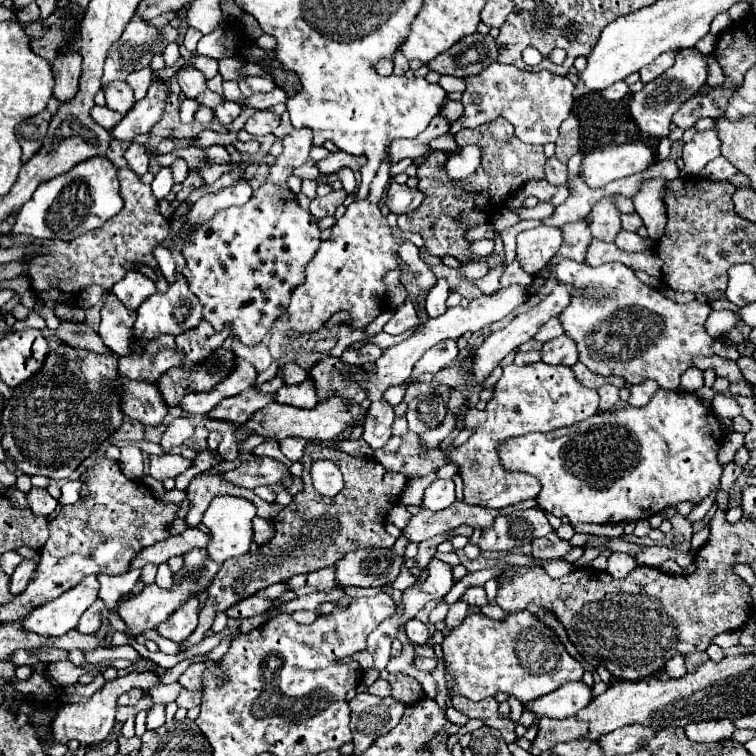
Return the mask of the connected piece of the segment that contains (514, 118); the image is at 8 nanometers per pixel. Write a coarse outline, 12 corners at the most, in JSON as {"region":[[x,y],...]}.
{"region":[[493,62],[467,76],[449,134],[505,118],[525,144],[557,140],[565,76]]}

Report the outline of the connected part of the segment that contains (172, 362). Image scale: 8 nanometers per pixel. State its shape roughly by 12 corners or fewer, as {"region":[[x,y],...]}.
{"region":[[175,338],[149,342],[147,354],[117,358],[119,376],[155,384],[179,366]]}

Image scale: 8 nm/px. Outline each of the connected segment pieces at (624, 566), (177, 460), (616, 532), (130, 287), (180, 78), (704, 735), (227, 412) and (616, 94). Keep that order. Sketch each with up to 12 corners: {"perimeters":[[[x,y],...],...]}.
{"perimeters":[[[615,552],[609,558],[607,574],[625,578],[637,568],[637,562],[629,554]],[[151,456],[149,474],[155,480],[183,474],[193,460],[183,456]],[[577,524],[576,533],[618,538],[622,524]],[[127,274],[111,290],[129,310],[153,296],[155,282]],[[191,66],[175,74],[183,94],[197,98],[207,90],[205,76]],[[731,720],[691,722],[685,734],[691,742],[729,740]],[[253,388],[221,400],[209,418],[245,424],[255,410],[273,402],[273,394]],[[615,82],[601,92],[605,100],[621,100],[627,94],[627,84]]]}

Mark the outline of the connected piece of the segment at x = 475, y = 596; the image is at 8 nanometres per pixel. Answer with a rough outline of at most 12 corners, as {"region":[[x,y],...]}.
{"region":[[471,586],[461,600],[471,608],[487,604],[485,588]]}

